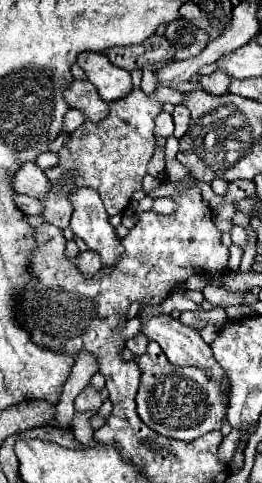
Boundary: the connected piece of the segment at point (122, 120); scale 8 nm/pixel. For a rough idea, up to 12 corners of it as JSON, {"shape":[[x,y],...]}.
{"shape":[[140,88],[86,122],[46,170],[42,218],[64,230],[68,196],[94,188],[122,214],[154,154],[162,104],[188,94]]}

